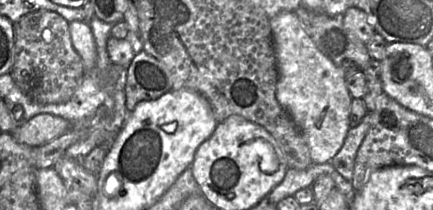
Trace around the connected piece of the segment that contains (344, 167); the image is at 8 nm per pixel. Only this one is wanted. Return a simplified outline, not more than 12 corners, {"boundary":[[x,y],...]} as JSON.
{"boundary":[[366,113],[349,129],[331,160],[336,171],[352,180],[356,155],[371,123]]}

